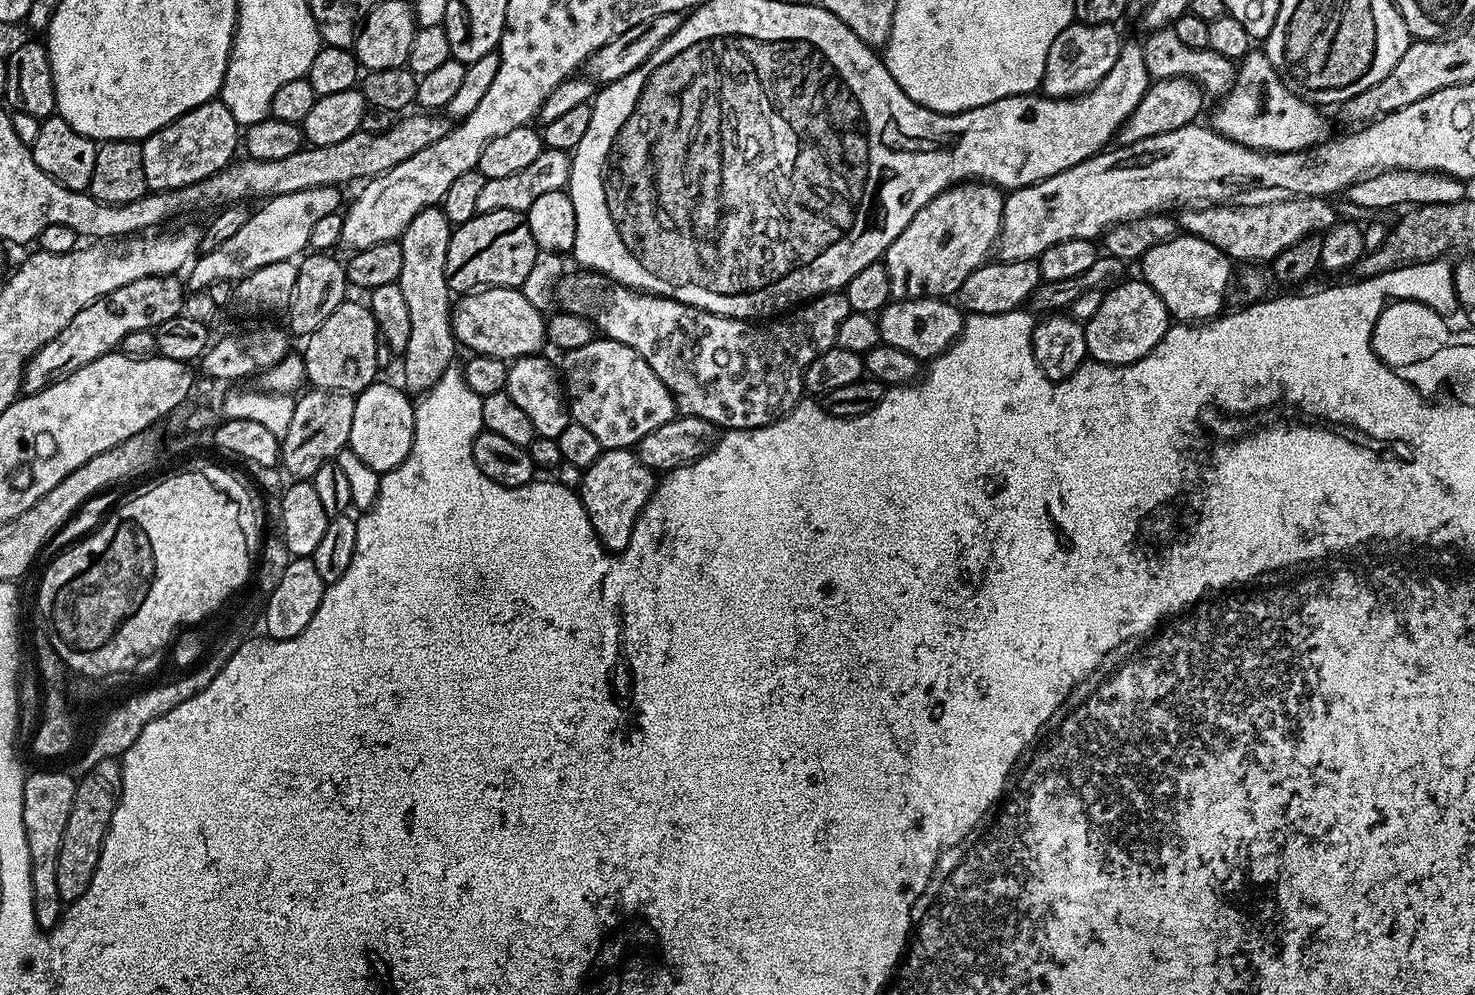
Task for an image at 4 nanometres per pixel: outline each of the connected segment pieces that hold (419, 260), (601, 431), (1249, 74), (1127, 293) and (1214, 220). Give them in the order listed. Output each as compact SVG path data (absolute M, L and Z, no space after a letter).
M443 207L427 208L416 215L414 222L410 222L410 226L406 226L398 241L402 246L402 274L398 283L402 295L406 298L406 307L410 310L410 342L406 342L406 350L402 354L404 360L402 384L412 394L430 391L442 378L442 374L446 374L446 370L453 367L455 360L452 359L456 356L456 348L458 349L458 341L452 334L454 296L446 278L446 250L450 250L453 227L446 218Z
M593 338L578 350L563 353L562 385L571 419L597 436L601 449L632 448L650 430L677 415L670 390L650 370L646 358L617 340Z
M1260 50L1249 52L1239 61L1238 75L1219 104L1220 109L1210 120L1211 127L1226 138L1258 152L1303 152L1305 148L1321 143L1326 136L1321 109L1295 96Z
M1143 279L1111 287L1104 295L1097 313L1085 321L1086 348L1089 359L1106 365L1126 365L1145 357L1165 337L1172 325L1172 315L1162 298Z
M1293 196L1276 198L1273 204L1255 206L1189 206L1179 213L1178 224L1187 235L1197 236L1210 246L1218 246L1233 262L1270 262L1294 242L1307 236L1323 234L1337 224L1333 201L1323 196Z

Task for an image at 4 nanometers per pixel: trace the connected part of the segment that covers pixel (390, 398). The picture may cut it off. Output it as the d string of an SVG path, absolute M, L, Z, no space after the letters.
M373 382L356 396L348 447L370 470L383 474L394 470L410 454L416 433L416 409L403 387L380 383Z

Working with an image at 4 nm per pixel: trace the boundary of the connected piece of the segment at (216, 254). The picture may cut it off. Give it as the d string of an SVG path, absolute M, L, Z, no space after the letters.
M314 186L310 190L298 190L294 194L265 199L261 203L264 205L249 215L246 226L241 226L229 240L222 242L218 250L210 250L195 257L191 265L192 273L186 276L187 287L207 290L216 280L239 282L262 266L299 257L308 248L314 222L319 222L325 214L341 207L340 192L337 186Z

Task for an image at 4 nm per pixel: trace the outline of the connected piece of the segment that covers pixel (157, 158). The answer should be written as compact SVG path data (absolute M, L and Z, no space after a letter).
M219 98L211 100L182 114L162 130L147 136L140 144L146 182L153 192L190 186L194 182L213 176L215 172L221 172L233 163L237 155L236 148L238 152L238 125L234 122L234 114L226 110Z

